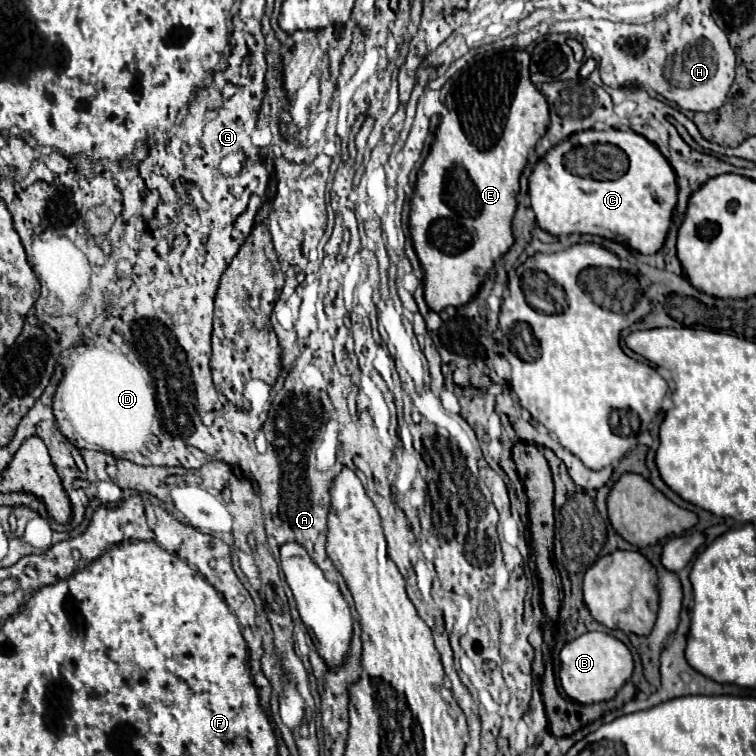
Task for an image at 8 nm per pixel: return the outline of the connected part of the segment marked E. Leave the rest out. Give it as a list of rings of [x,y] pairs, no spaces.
[[[502,49],[476,55],[450,81],[446,115],[442,117],[430,155],[418,171],[416,189],[410,201],[410,235],[424,269],[424,299],[430,309],[460,307],[472,301],[488,277],[490,267],[512,247],[512,217],[516,213],[520,175],[528,155],[550,125],[550,111],[544,95],[530,81],[530,53]]]

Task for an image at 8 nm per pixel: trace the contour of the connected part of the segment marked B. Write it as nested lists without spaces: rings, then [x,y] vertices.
[[[588,631],[566,643],[560,651],[560,681],[568,697],[578,703],[600,703],[612,699],[620,687],[630,681],[634,659],[630,649],[616,637],[602,631]]]

